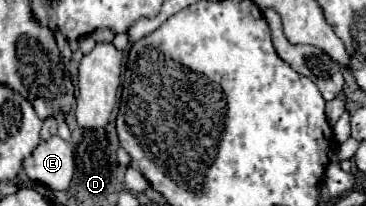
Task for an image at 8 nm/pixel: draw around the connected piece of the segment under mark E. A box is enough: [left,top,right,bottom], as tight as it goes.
[23,134,75,190]

